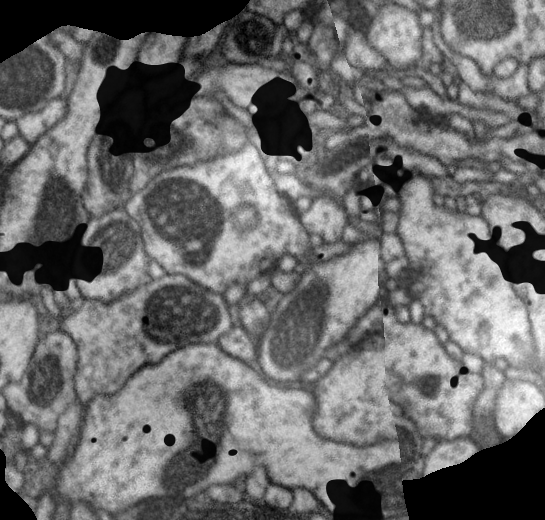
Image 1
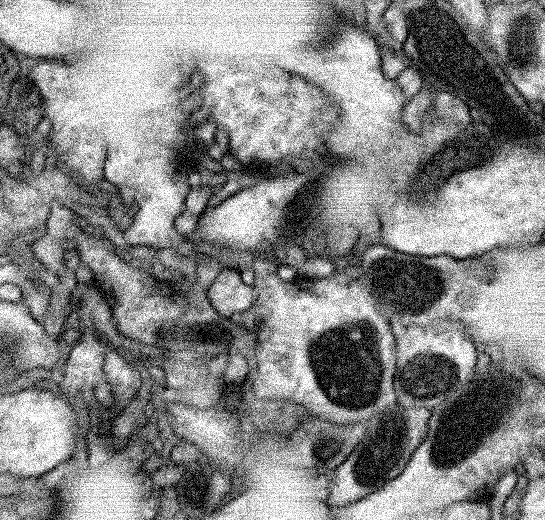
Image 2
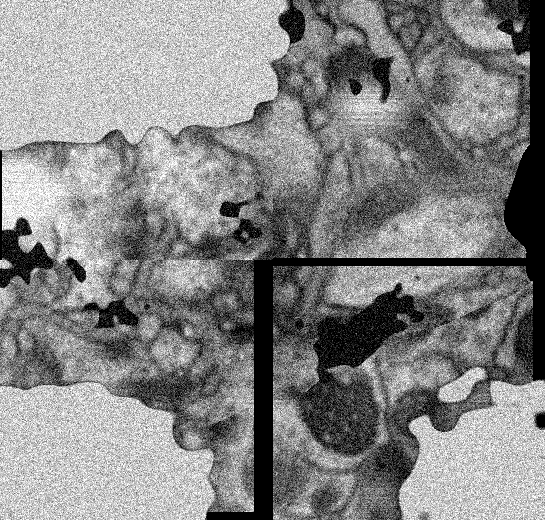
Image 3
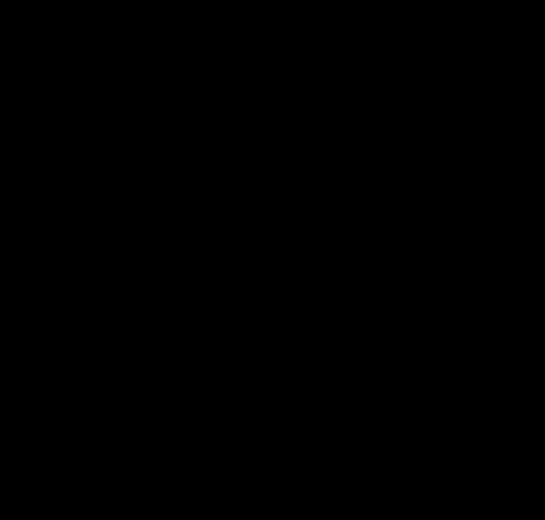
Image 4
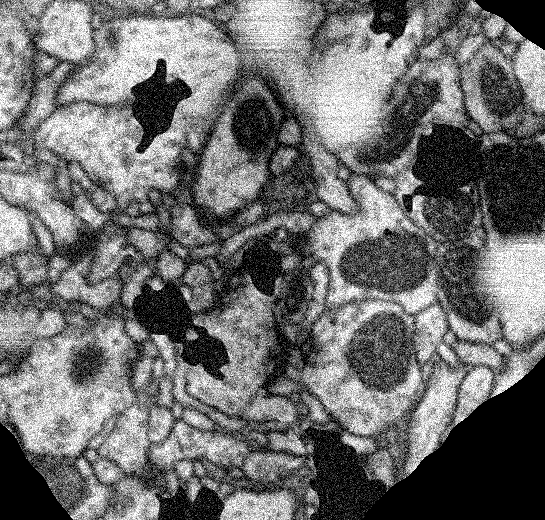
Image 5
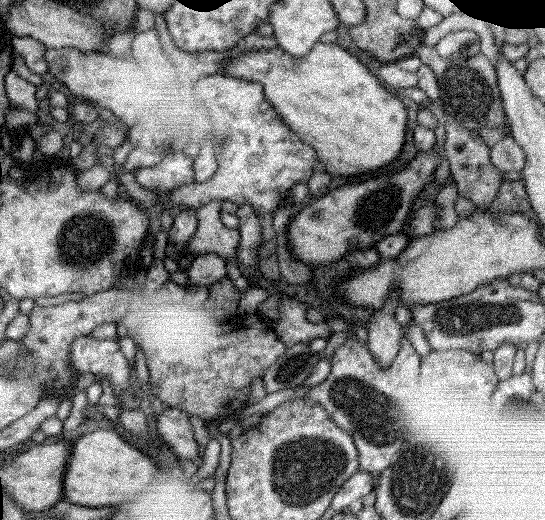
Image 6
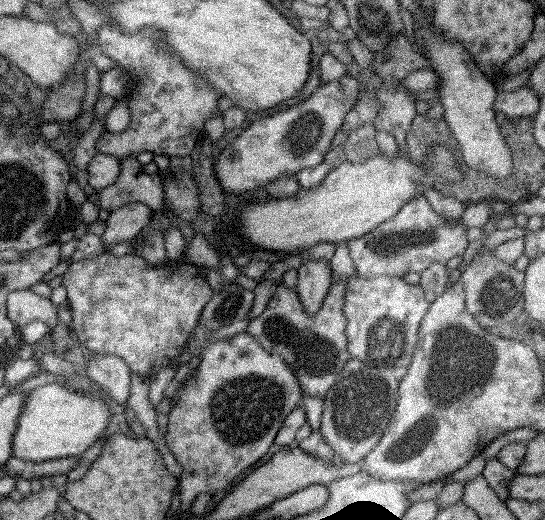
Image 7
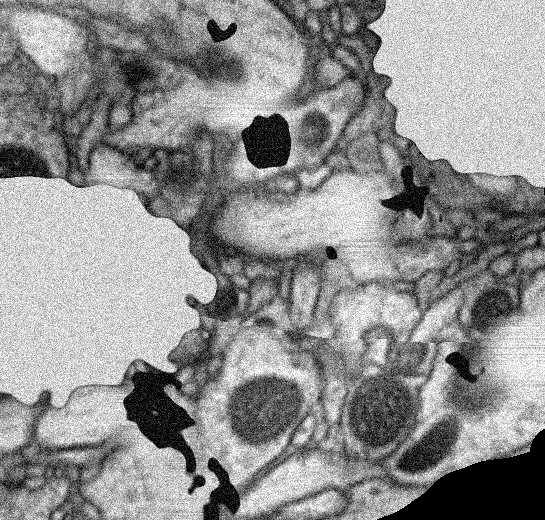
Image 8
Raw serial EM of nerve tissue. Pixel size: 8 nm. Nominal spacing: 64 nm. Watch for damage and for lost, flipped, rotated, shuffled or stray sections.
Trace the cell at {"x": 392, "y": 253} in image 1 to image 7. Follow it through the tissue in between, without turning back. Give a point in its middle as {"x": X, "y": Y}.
{"x": 123, "y": 225}

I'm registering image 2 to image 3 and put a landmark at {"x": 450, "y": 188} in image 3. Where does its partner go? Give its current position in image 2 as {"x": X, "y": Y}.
{"x": 518, "y": 151}

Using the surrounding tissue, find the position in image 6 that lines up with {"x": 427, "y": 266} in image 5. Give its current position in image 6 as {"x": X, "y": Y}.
{"x": 398, "y": 441}

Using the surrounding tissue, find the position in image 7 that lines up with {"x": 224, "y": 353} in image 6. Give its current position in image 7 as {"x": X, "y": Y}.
{"x": 154, "y": 300}

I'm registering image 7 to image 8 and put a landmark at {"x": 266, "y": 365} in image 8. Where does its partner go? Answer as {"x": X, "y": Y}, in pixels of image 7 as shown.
{"x": 246, "y": 364}

